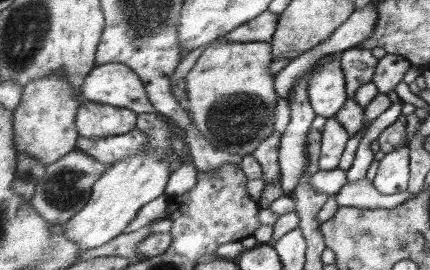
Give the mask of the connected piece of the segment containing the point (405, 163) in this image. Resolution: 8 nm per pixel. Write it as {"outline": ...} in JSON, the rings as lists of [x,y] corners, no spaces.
{"outline":[[[409,148],[380,155],[379,170],[372,184],[382,195],[393,195],[408,189],[410,179]]]}

